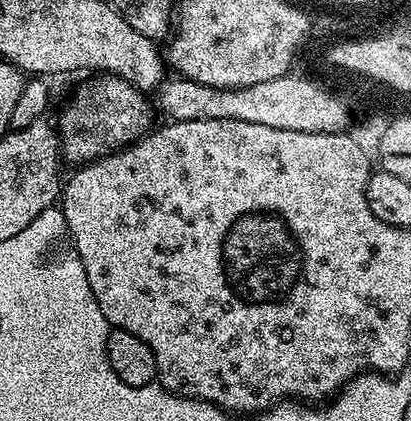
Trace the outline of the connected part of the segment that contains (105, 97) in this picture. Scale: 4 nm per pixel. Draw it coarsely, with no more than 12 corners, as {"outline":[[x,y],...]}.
{"outline":[[97,76],[61,110],[64,157],[88,164],[154,129],[155,106]]}

